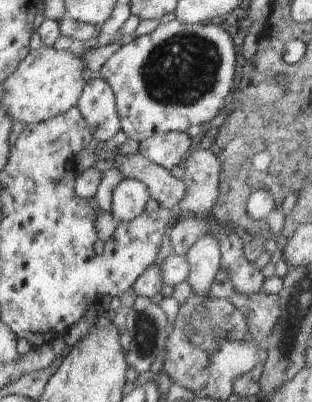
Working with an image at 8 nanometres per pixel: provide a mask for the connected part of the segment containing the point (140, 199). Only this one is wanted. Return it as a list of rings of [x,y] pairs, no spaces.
[[[124,178],[113,192],[111,213],[119,222],[130,222],[145,211],[147,201],[151,199],[148,189],[137,180]]]

